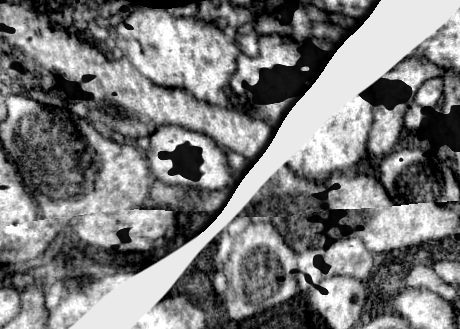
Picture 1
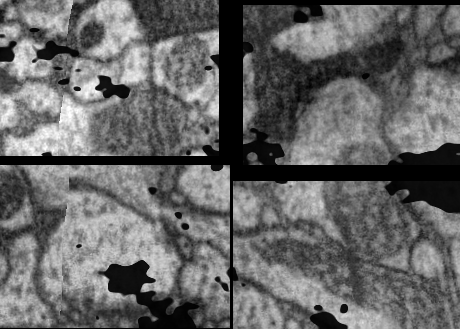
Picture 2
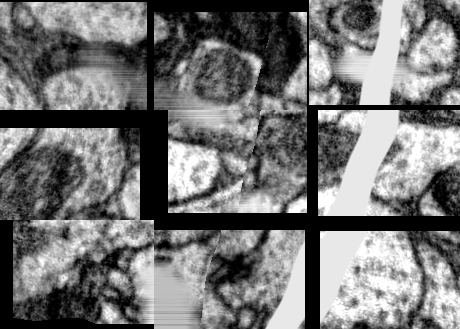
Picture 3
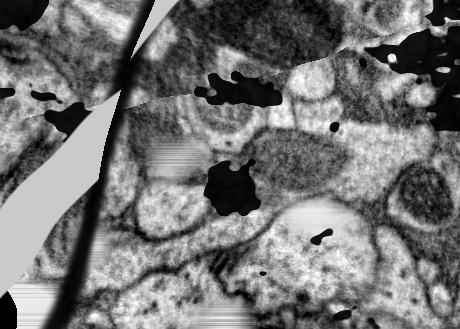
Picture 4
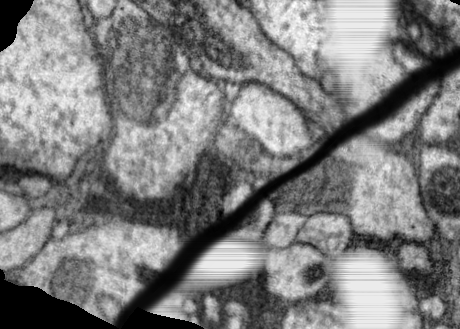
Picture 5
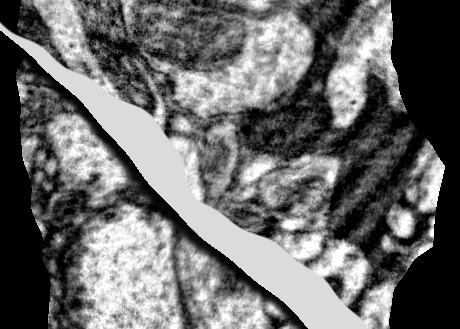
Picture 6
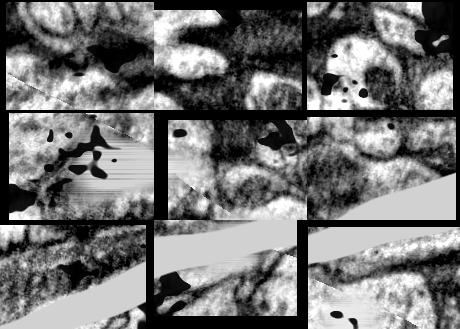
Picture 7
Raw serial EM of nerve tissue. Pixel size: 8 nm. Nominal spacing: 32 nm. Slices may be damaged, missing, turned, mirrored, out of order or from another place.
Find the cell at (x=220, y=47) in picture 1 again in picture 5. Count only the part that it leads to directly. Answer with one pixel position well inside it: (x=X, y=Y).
(x=304, y=26)

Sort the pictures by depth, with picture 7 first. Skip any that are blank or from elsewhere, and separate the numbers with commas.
7, 6, 2, 5, 1, 4, 3

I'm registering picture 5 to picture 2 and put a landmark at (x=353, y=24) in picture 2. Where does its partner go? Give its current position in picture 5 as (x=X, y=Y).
(x=109, y=247)

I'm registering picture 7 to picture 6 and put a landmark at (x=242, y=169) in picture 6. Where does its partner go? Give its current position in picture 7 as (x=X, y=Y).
(x=269, y=164)

